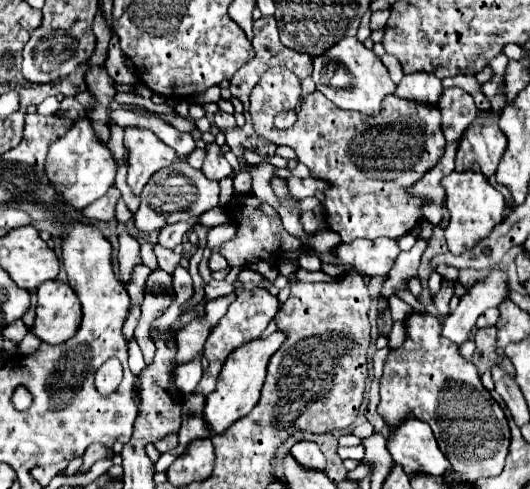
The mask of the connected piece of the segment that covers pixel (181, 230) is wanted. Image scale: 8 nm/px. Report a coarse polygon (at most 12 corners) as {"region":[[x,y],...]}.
{"region":[[199,218],[167,224],[159,232],[159,244],[175,248],[183,234],[199,224]]}

